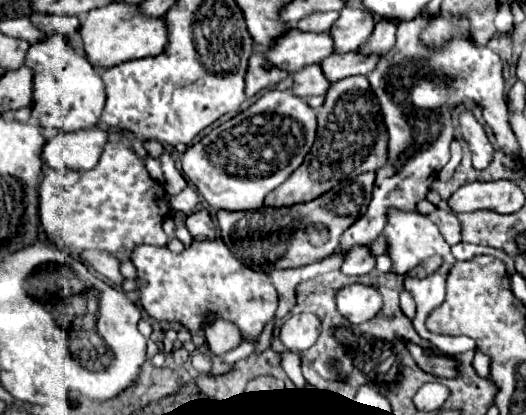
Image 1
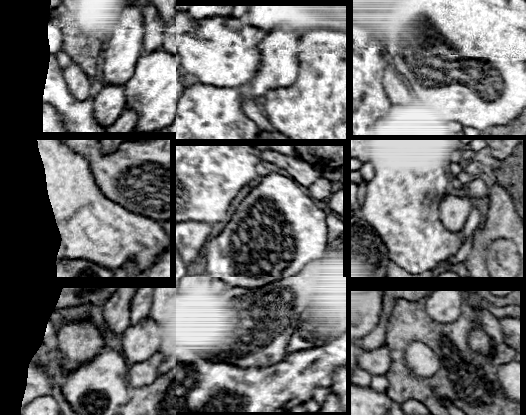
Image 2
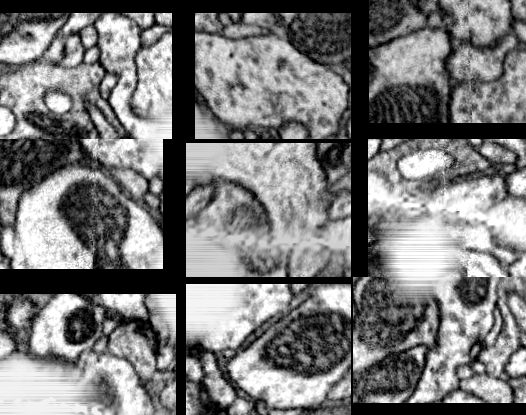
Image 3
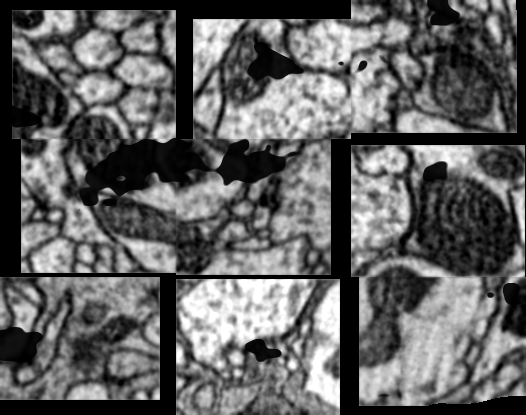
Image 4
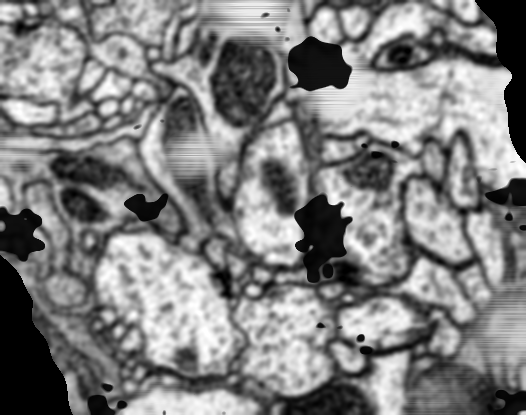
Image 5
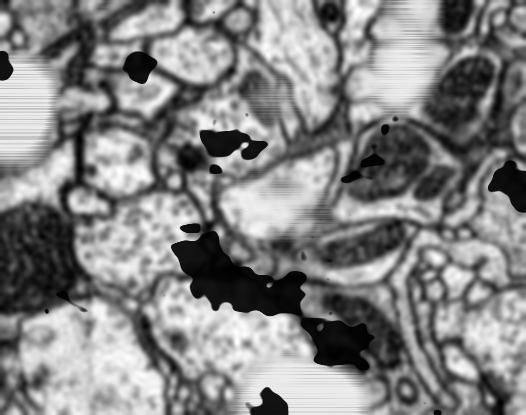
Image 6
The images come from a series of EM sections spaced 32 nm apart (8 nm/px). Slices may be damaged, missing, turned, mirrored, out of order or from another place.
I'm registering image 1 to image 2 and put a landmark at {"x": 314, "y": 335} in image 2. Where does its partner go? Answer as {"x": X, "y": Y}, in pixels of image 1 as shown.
{"x": 358, "y": 197}

